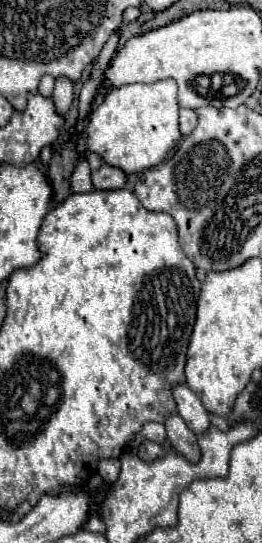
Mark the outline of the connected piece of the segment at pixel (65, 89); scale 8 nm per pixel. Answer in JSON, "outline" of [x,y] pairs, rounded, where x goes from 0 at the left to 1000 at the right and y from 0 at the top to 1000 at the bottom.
{"outline":[[[225,142],[210,153],[210,168],[202,168],[202,182],[218,193],[225,208],[256,208],[279,186],[279,153],[256,142]]]}

